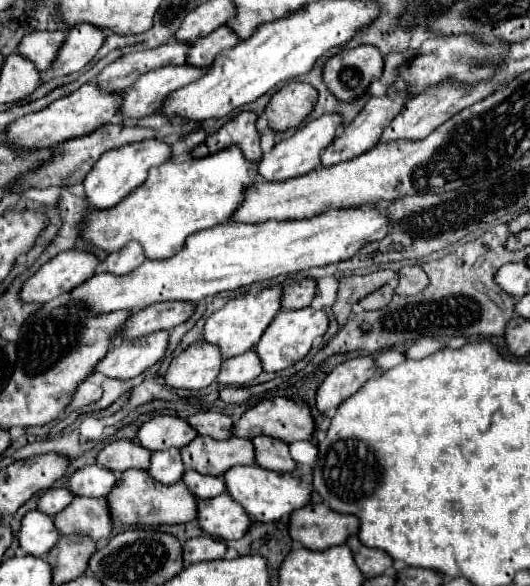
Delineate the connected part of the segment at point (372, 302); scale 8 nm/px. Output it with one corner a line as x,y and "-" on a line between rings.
383,285
381,289
377,289
377,291
373,291
371,295
363,297
363,299
359,301
359,305
361,305
365,311
375,311
375,309
385,307
385,305
391,301
391,297
393,297
393,289
391,289
389,285

